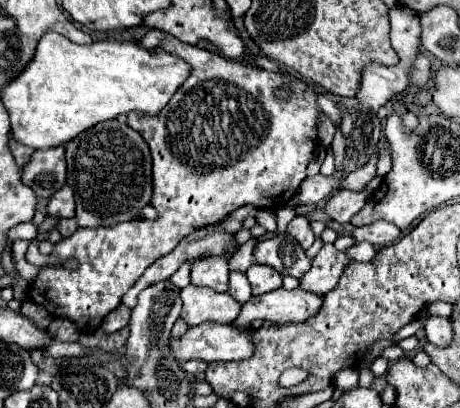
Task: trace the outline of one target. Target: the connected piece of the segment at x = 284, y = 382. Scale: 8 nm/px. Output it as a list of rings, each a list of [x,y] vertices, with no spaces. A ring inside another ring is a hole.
[[[291,368],[281,374],[281,386],[295,386],[301,380],[305,380],[305,370],[299,370],[299,368]]]

